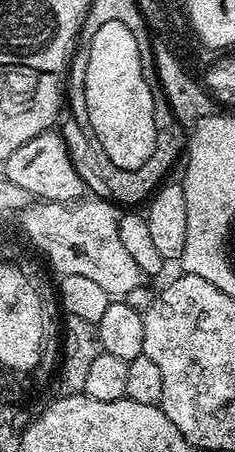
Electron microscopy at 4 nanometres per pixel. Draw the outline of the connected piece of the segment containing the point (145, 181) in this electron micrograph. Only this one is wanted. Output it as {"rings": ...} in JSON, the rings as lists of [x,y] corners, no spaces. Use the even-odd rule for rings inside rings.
{"rings":[[[159,95],[154,109],[154,125],[156,126],[156,142],[148,162],[139,168],[115,168],[113,164],[105,159],[99,158],[94,168],[106,187],[105,195],[118,206],[142,206],[149,201],[150,197],[158,191],[160,185],[167,179],[170,167],[183,155],[187,147],[188,132],[184,125],[172,114],[172,106],[168,106],[168,98]],[[126,204],[126,205],[122,205]],[[139,204],[139,205],[138,205]]]}

